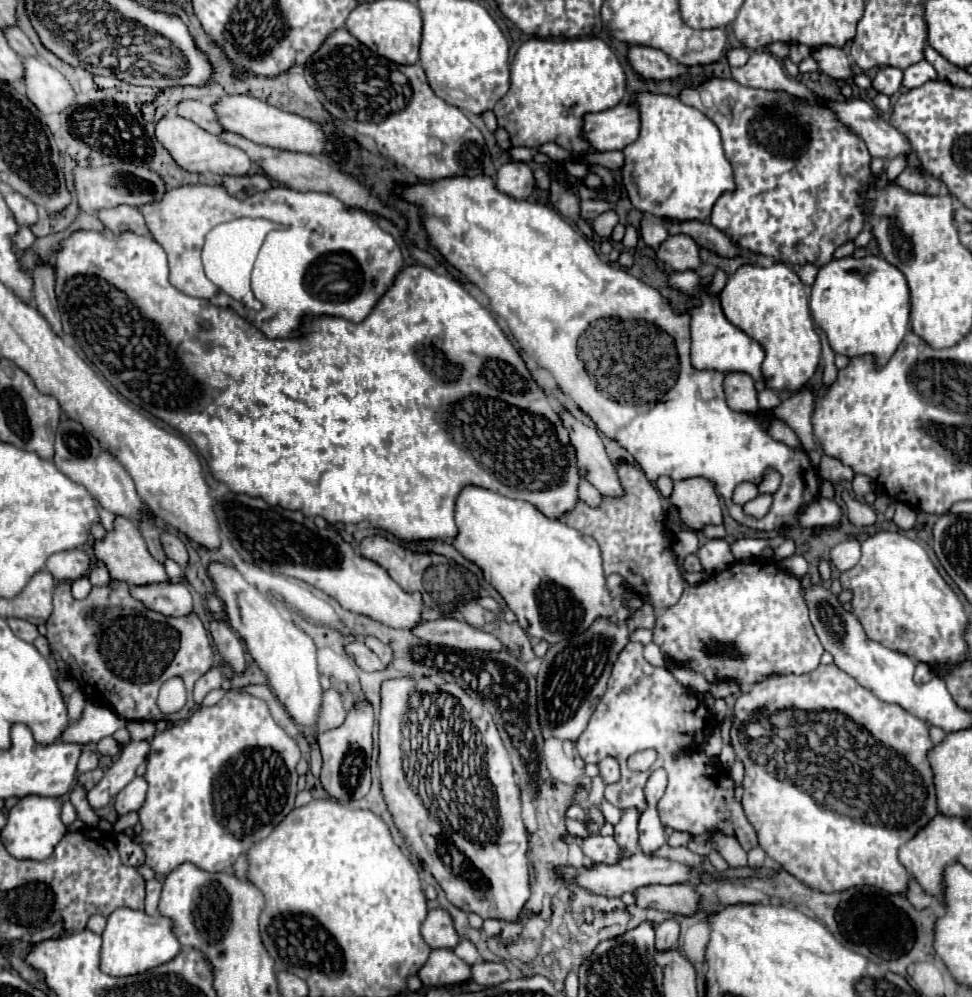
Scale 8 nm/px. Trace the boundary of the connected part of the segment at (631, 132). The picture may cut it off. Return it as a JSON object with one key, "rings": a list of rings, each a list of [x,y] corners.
{"rings":[[[624,100],[618,106],[586,116],[584,136],[598,152],[624,150],[640,136],[640,114],[634,100]]]}

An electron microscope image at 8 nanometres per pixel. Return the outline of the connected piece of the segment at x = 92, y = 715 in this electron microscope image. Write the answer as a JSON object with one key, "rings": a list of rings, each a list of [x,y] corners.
{"rings":[[[88,702],[82,718],[78,722],[72,722],[70,728],[66,728],[66,736],[62,736],[62,740],[76,744],[90,744],[106,736],[112,736],[122,726],[126,726],[126,720],[122,720],[112,708]]]}

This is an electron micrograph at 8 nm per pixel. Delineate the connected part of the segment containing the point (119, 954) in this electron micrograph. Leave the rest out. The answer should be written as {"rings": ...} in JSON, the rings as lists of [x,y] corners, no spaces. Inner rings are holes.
{"rings":[[[118,908],[108,916],[106,930],[102,934],[102,972],[110,976],[132,976],[152,970],[160,964],[174,960],[180,954],[180,942],[174,934],[172,920],[158,914],[148,916],[142,910],[132,908]]]}

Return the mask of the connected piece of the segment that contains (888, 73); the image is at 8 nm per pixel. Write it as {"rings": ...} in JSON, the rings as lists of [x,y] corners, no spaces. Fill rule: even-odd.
{"rings":[[[884,66],[872,78],[872,88],[876,92],[892,96],[892,94],[896,94],[900,90],[900,86],[902,86],[900,82],[902,82],[902,70],[892,68],[892,66]]]}

